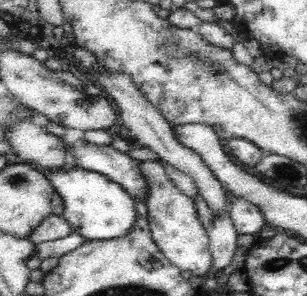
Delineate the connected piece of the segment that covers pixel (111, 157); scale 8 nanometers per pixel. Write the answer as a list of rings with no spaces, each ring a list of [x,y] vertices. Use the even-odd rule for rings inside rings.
[[[84,140],[72,145],[76,163],[83,169],[102,173],[111,181],[122,185],[133,197],[145,202],[149,195],[149,182],[139,168],[140,161],[110,145],[100,147]]]

